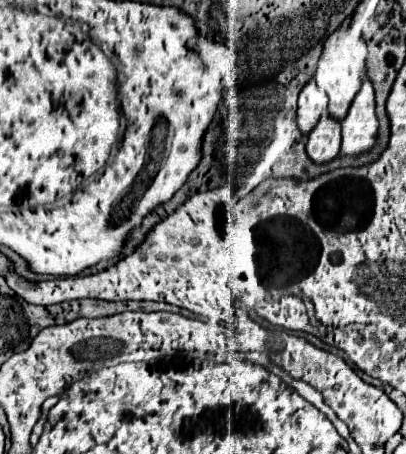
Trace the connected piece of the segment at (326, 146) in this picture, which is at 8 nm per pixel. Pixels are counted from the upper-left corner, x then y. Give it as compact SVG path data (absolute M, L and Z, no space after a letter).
M324 113L316 129L308 135L306 153L316 165L330 163L340 151L340 123Z

